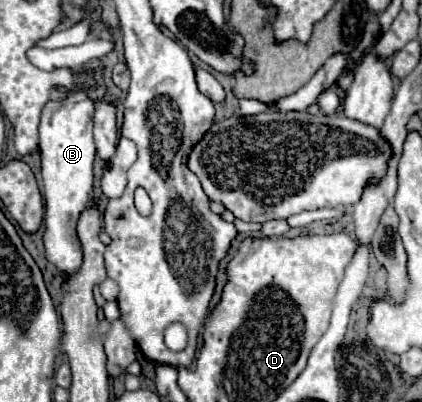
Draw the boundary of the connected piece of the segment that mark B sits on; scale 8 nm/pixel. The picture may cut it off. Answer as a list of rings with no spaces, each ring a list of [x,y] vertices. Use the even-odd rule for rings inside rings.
[[[71,94],[65,102],[47,102],[39,126],[39,150],[45,196],[45,256],[65,276],[73,276],[83,262],[83,246],[77,236],[77,220],[87,208],[93,190],[93,100],[87,94]]]

